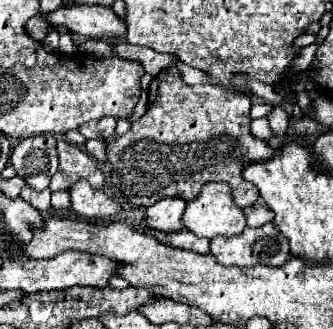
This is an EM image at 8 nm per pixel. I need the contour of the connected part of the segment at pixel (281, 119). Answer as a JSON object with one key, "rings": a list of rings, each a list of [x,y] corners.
{"rings":[[[276,106],[274,111],[268,115],[268,121],[270,121],[270,129],[274,135],[282,137],[286,133],[286,127],[288,127],[288,119],[290,115],[284,111],[284,109]]]}

